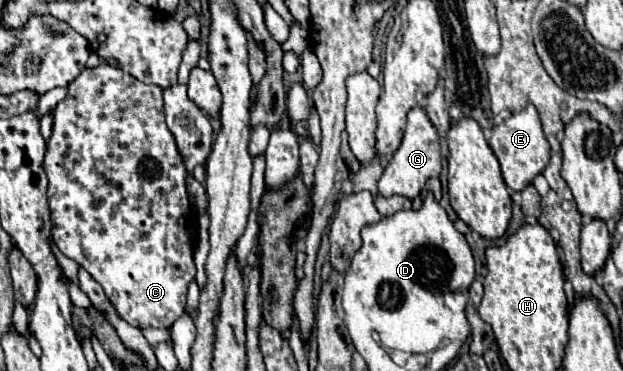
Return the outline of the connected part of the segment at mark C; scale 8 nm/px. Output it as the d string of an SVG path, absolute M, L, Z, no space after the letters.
M101 62L95 68L85 68L69 86L67 96L53 108L53 134L47 144L47 154L43 162L43 170L49 178L47 200L51 208L51 224L53 224L53 240L59 250L83 266L95 282L99 282L105 290L105 296L115 306L119 316L131 326L153 326L153 328L169 328L179 316L185 314L187 304L187 288L195 280L195 262L193 262L193 244L197 236L197 214L191 206L187 194L187 170L183 166L181 154L177 150L175 138L165 124L163 112L163 90L157 84L145 84L121 68L111 68Z

